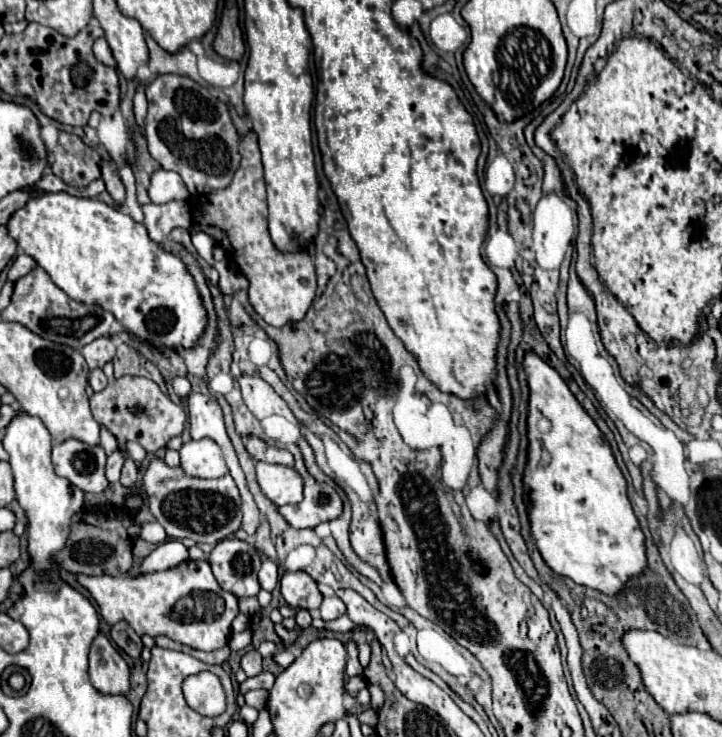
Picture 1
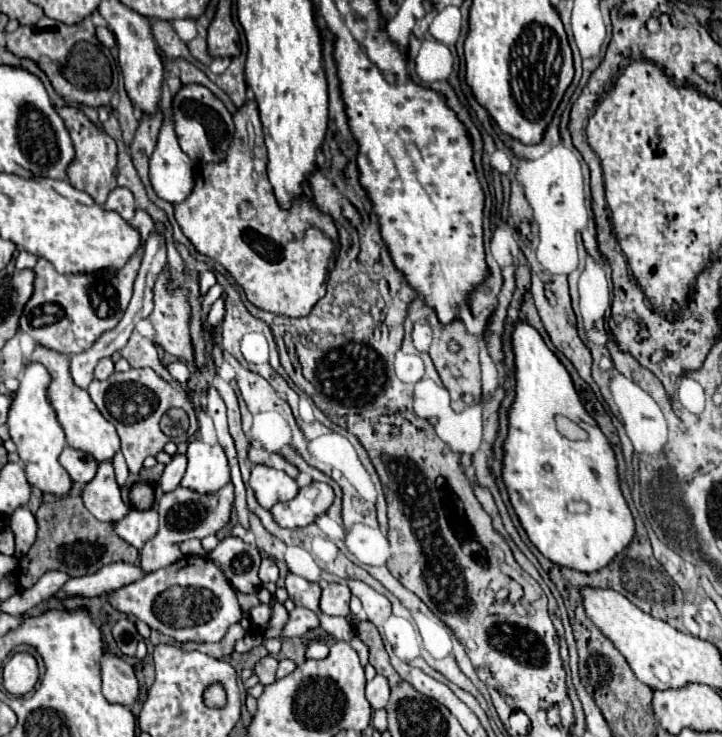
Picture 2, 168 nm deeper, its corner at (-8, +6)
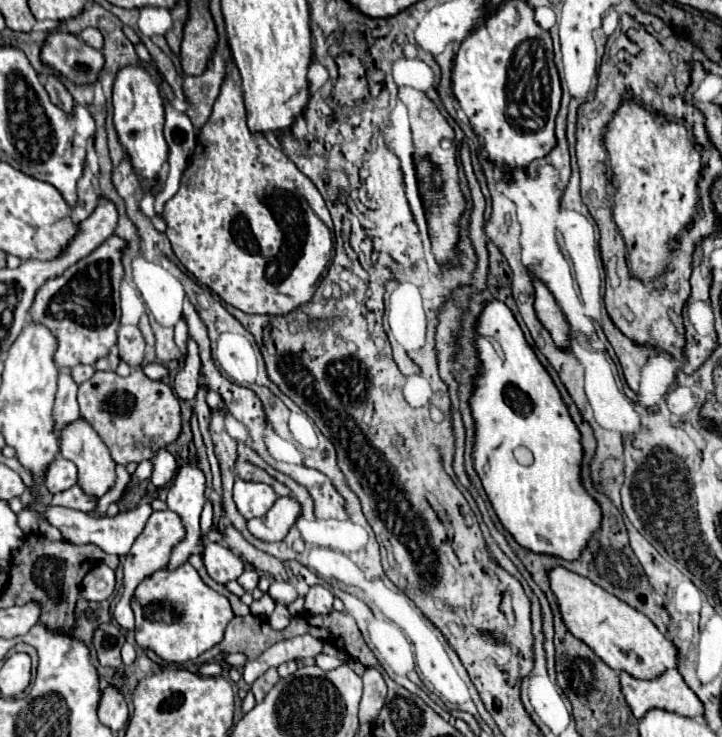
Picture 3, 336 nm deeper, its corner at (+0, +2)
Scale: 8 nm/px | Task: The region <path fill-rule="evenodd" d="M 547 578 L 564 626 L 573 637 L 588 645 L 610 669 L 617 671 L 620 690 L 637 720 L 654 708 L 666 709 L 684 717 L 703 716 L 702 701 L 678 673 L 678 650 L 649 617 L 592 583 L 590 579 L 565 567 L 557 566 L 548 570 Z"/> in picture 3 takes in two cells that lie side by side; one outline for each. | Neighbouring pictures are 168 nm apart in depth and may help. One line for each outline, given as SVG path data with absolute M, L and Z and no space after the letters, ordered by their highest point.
M557 566L548 570L547 578L568 632L588 645L610 669L649 680L659 677L668 669L677 669L678 650L649 617L592 583L590 579L565 567Z
M668 669L659 677L652 680L634 678L630 673L624 671L617 672L620 682L620 690L624 695L628 708L636 719L643 717L649 709L660 708L666 709L668 712L678 713L684 717L702 717L704 713L704 705L702 701L696 697L694 691L684 683L684 679L680 676L677 669Z

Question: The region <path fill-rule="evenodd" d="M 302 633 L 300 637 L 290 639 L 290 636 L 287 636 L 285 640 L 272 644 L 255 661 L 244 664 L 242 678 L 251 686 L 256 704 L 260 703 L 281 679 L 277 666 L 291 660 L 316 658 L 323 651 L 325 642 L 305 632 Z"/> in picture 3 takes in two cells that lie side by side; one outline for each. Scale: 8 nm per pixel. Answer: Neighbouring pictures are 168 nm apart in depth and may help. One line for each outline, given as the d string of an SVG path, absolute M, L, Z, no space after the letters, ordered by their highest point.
M305 632L302 633L303 635L300 635L300 637L292 637L290 639L290 636L287 636L285 640L272 644L255 661L249 661L244 664L241 674L247 685L252 686L252 683L260 675L271 669L271 666L277 667L287 663L287 661L301 660L307 657L316 658L323 651L325 642Z
M271 666L271 669L265 671L263 675L260 675L251 686L251 693L255 697L256 704L260 703L264 697L274 688L274 685L281 679L275 666Z

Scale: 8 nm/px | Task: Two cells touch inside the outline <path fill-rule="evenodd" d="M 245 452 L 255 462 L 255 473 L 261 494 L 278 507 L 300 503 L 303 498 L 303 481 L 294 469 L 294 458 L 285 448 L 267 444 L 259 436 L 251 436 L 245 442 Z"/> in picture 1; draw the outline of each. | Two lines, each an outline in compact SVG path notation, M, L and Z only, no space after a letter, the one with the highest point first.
M251 436L245 442L245 452L254 462L264 462L277 466L292 467L294 458L285 448L267 444L259 436Z
M255 462L255 473L261 494L278 507L300 503L303 481L294 467Z

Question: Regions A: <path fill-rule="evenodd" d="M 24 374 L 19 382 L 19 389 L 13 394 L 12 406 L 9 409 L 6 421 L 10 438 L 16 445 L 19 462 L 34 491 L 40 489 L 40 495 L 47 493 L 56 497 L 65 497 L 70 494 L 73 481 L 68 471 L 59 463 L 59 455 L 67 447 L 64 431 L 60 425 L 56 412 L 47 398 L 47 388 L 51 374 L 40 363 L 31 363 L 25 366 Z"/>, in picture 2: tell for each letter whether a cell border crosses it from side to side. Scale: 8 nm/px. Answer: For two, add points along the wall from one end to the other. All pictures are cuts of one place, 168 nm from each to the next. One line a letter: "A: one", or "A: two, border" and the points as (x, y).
A: one

